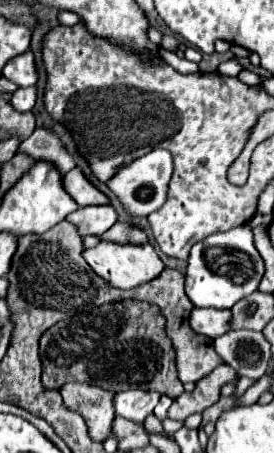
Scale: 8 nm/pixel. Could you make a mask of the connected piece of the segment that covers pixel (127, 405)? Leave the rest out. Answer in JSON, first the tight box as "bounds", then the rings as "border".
{"bounds":[114,390,160,424],"border":[[[146,390],[118,392],[114,396],[114,412],[116,416],[142,424],[150,416],[150,412],[156,408],[158,400],[160,400],[158,392],[146,392]]]}

